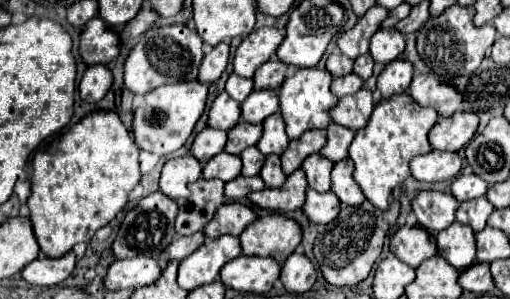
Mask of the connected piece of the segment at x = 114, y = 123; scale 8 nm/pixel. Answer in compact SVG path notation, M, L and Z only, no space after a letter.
M96 111L86 115L60 137L50 141L44 153L42 149L36 151L32 169L32 193L26 205L30 209L30 221L34 225L34 235L38 239L40 251L46 257L62 257L76 243L88 243L100 227L108 225L126 207L130 191L140 181L138 147L134 145L134 139L122 125L120 117L112 111Z

